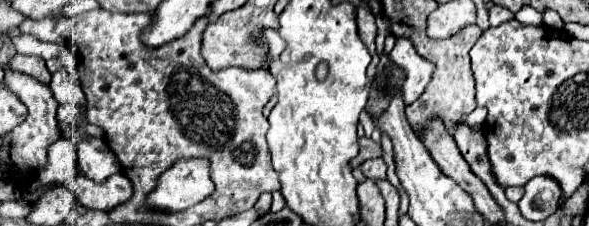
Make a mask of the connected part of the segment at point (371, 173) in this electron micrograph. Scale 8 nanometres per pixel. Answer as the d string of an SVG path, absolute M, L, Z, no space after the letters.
M370 159L370 161L366 161L366 163L360 165L360 171L368 179L374 179L374 181L386 179L386 163L384 163L384 159Z

